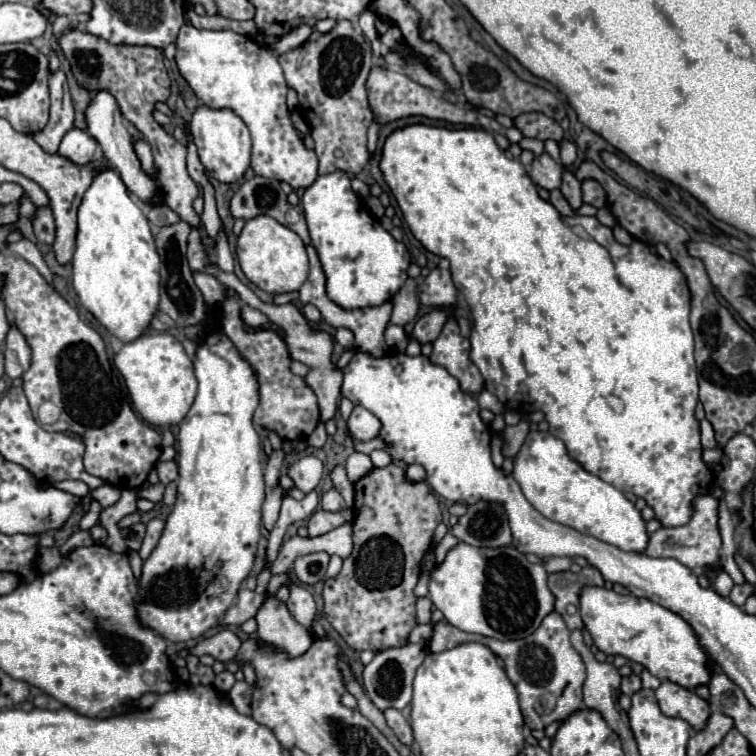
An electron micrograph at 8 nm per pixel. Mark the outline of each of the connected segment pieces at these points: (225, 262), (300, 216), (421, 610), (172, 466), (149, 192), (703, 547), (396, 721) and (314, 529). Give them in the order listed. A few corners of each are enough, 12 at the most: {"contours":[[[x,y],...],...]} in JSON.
{"contours":[[[224,227],[216,235],[216,265],[222,271],[232,271],[228,237]],[[276,179],[244,181],[230,201],[236,219],[266,213],[310,243],[302,207]],[[420,597],[416,617],[420,623],[430,621],[430,597]],[[160,461],[156,465],[158,479],[168,485],[178,479],[174,461]],[[108,91],[86,107],[88,133],[124,185],[162,203],[156,179],[140,169],[126,121]],[[696,497],[682,527],[660,527],[646,555],[686,567],[720,561],[720,499]],[[384,711],[388,727],[404,745],[412,745],[412,729],[400,711]],[[318,509],[308,521],[308,537],[352,523],[354,511]]]}

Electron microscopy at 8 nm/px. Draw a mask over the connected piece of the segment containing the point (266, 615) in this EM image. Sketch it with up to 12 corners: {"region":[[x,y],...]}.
{"region":[[276,597],[260,607],[258,641],[300,657],[314,643]]}

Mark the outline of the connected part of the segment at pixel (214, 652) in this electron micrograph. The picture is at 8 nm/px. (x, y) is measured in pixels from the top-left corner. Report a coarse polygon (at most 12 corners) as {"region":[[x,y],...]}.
{"region":[[222,629],[190,649],[226,663],[236,657],[240,639]]}

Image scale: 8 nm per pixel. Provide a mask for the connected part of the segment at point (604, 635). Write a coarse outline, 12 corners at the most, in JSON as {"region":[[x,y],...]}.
{"region":[[580,591],[604,655],[686,689],[708,683],[692,627],[650,599]]}

